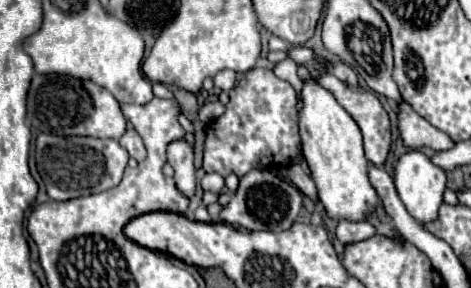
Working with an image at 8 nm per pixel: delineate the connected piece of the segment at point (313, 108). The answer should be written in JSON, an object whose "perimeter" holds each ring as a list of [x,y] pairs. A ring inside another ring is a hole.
{"perimeter":[[[290,47],[288,57],[298,65],[298,67],[306,67],[310,71],[310,77],[304,79],[302,83],[302,109],[298,113],[298,127],[300,127],[300,139],[302,139],[302,153],[306,157],[306,163],[312,171],[312,177],[318,185],[318,195],[322,205],[326,207],[326,213],[334,219],[350,219],[350,221],[364,221],[366,215],[370,211],[376,209],[378,203],[378,193],[376,189],[370,185],[368,181],[368,161],[364,157],[364,149],[362,149],[362,133],[358,129],[358,123],[350,117],[350,113],[346,113],[346,109],[342,109],[342,105],[338,105],[336,97],[324,89],[320,85],[320,77],[324,73],[324,59],[320,59],[314,49],[310,47]]]}

